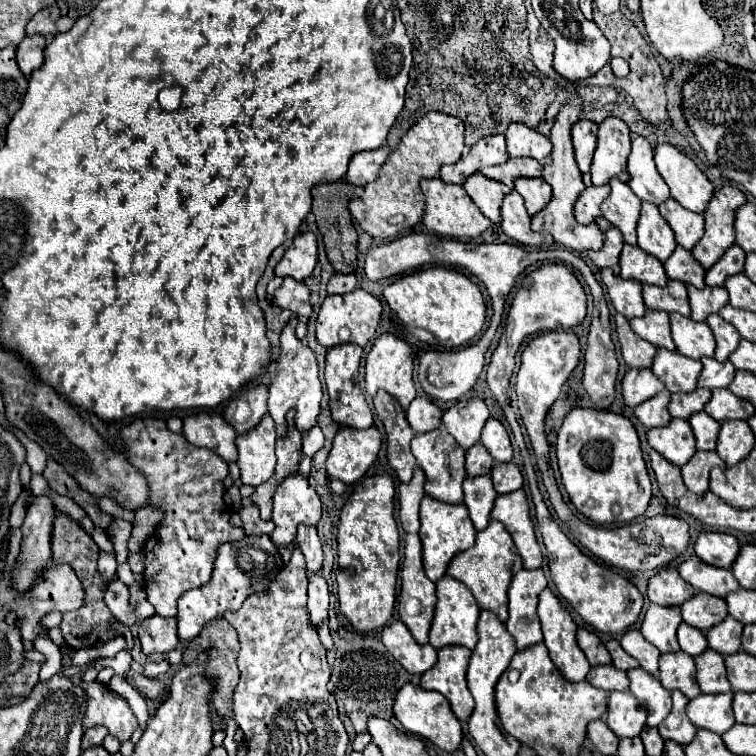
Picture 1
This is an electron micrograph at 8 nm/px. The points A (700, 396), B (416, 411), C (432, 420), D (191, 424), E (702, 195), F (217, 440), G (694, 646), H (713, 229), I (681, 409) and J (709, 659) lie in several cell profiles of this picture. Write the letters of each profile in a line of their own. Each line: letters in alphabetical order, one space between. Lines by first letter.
A I
B C
D F
E
G
H
J

